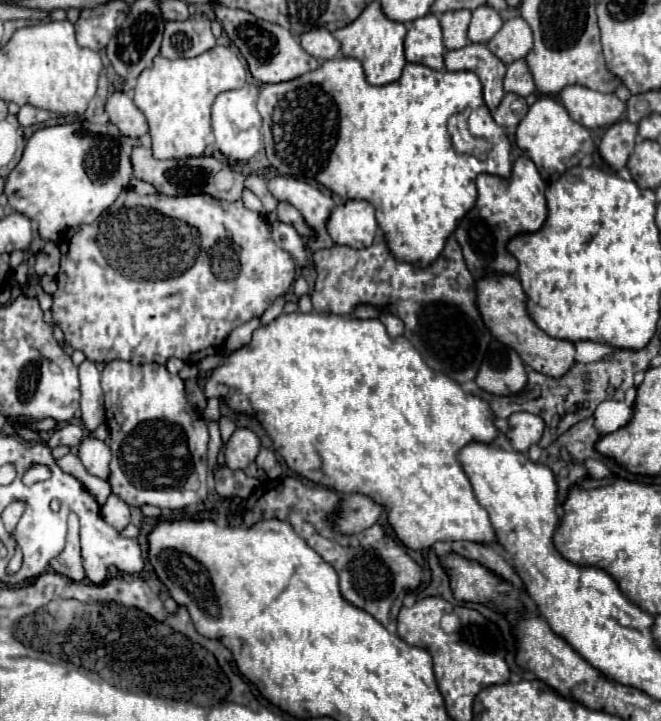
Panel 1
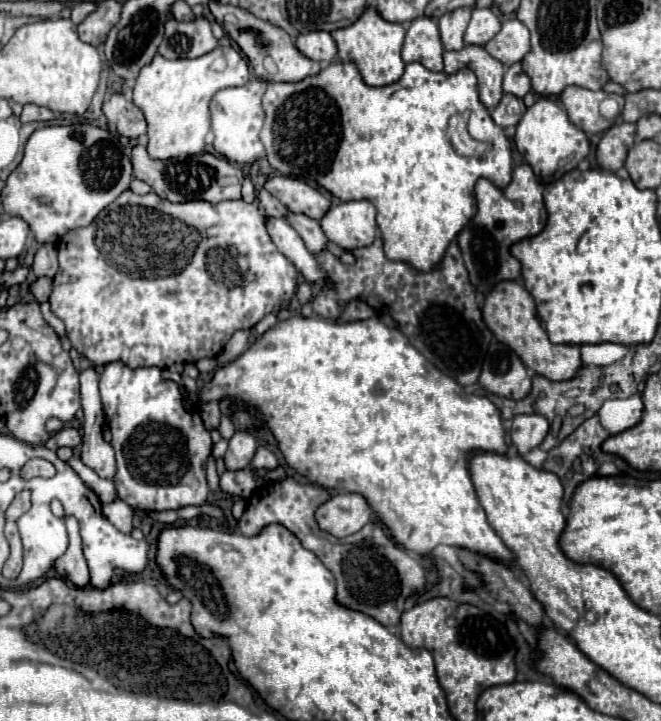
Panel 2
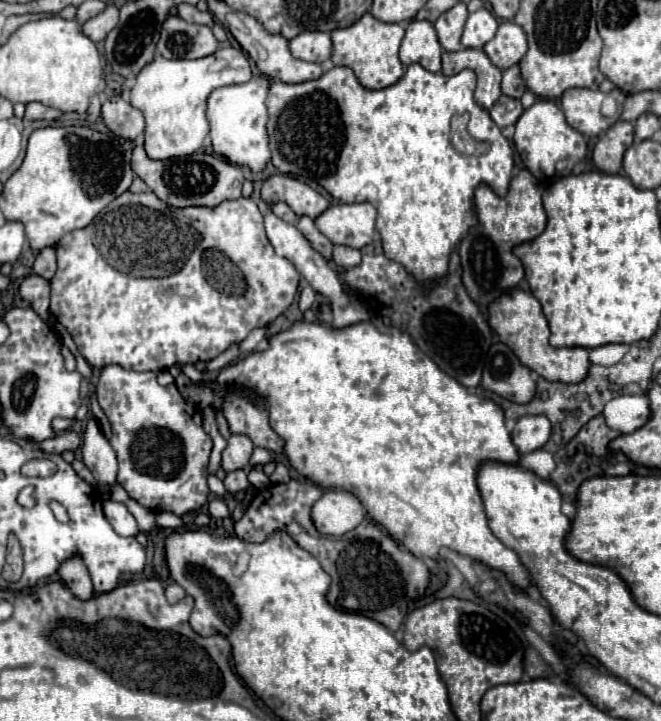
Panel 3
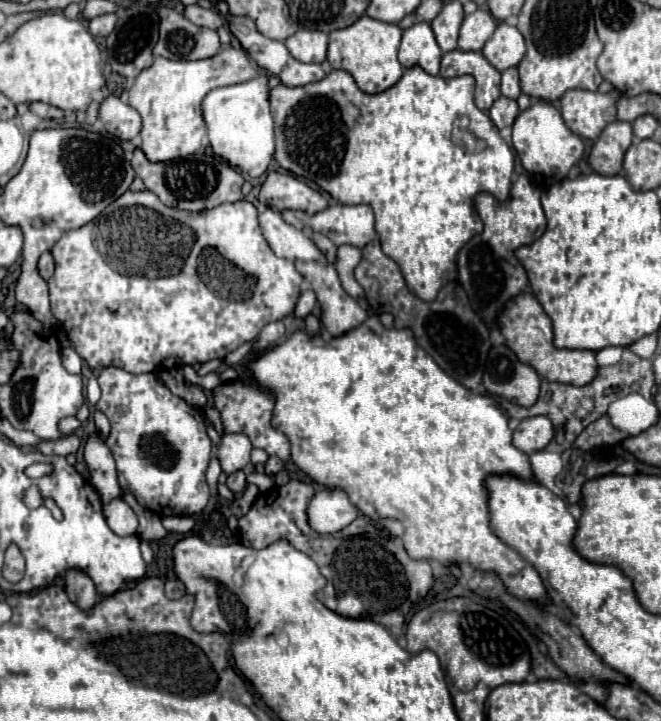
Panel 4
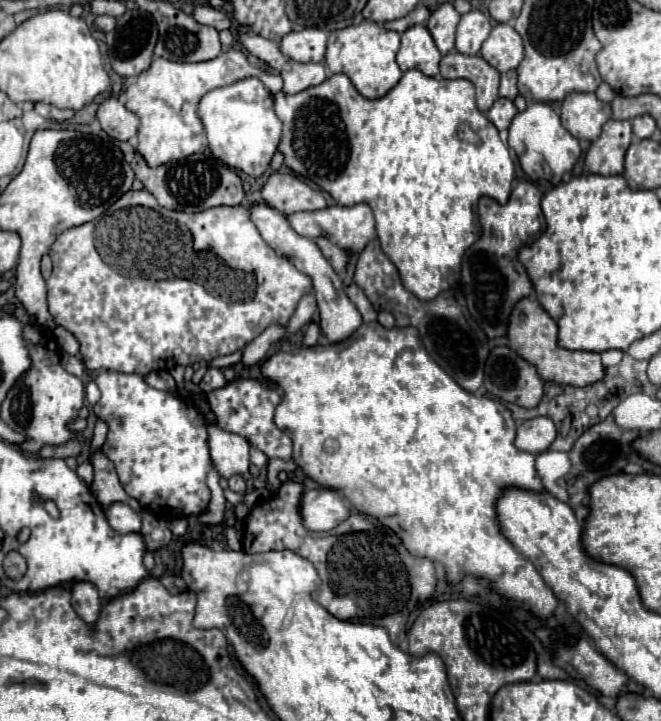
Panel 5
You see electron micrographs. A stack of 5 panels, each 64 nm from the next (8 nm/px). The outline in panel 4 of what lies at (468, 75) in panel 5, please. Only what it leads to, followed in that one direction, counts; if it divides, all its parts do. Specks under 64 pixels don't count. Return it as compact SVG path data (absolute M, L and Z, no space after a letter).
M452 50L442 56L440 74L444 78L470 74L476 80L476 106L484 112L500 96L500 72L482 56L482 52Z

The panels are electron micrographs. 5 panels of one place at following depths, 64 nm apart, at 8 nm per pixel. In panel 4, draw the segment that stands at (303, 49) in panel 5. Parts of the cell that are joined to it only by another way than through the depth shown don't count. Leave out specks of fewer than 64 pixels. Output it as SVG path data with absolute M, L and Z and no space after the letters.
M298 30L284 44L286 44L288 52L300 62L324 62L328 34L324 34L320 30Z

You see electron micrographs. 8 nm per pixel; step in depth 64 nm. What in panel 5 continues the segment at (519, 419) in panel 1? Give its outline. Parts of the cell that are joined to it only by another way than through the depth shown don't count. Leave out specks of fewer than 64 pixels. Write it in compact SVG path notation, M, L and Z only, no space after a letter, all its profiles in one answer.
M538 416L532 420L526 420L516 434L516 448L530 452L530 454L542 454L550 448L550 444L556 438L556 426L550 418Z

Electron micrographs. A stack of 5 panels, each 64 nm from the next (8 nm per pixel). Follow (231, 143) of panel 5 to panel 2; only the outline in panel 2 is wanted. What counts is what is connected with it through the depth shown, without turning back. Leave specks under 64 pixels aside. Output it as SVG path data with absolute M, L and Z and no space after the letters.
M252 80L246 86L232 86L232 88L224 88L216 92L210 102L214 150L234 164L250 164L250 162L260 160L264 154L260 130L264 124L262 96L266 92L266 86L268 84L264 80Z

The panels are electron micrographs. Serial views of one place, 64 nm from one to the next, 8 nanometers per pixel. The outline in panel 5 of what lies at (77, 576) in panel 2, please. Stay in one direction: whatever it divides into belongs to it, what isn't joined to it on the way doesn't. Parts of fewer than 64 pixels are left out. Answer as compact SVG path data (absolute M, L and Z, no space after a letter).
M76 582L72 586L72 606L88 626L94 626L102 610L98 590L90 582Z

